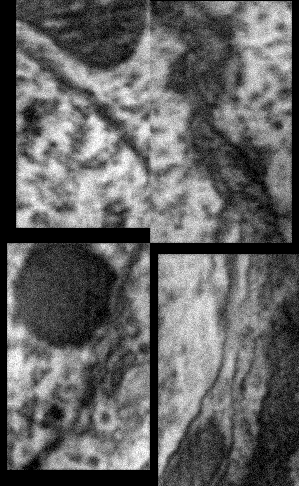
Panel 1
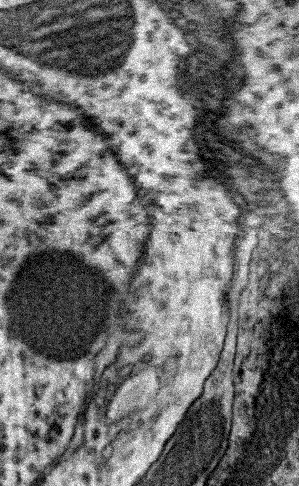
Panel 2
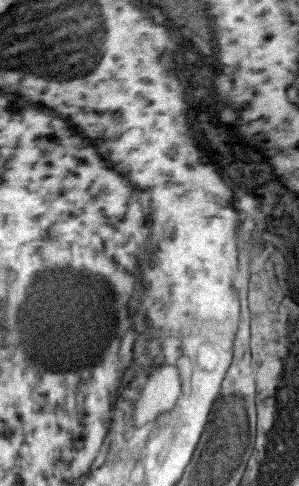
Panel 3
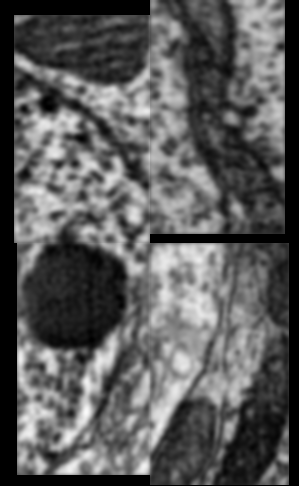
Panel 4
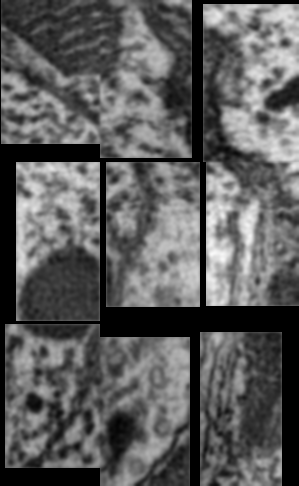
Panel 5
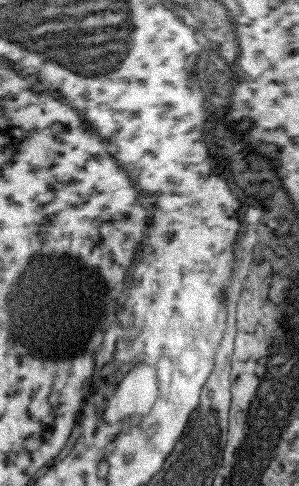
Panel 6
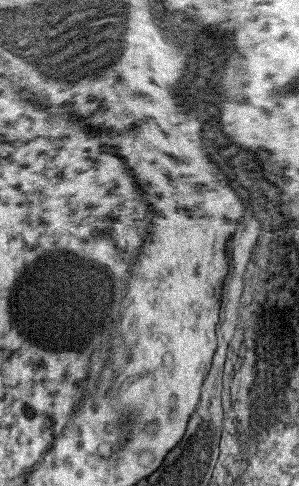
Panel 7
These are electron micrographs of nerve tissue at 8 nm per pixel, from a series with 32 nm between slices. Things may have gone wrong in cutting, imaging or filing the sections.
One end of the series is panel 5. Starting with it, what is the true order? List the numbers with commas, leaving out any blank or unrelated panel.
5, 7, 1, 2, 6, 3, 4

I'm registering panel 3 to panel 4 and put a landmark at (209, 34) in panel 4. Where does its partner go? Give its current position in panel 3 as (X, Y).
(195, 35)

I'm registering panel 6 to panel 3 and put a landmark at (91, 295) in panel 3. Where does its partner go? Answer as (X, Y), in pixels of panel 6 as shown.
(83, 286)

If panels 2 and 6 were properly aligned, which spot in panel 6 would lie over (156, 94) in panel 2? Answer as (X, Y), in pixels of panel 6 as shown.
(159, 98)

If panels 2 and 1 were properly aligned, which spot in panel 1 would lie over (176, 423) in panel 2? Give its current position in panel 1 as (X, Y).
(176, 441)

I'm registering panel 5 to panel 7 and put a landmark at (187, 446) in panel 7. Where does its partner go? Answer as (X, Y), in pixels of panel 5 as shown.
(174, 458)

